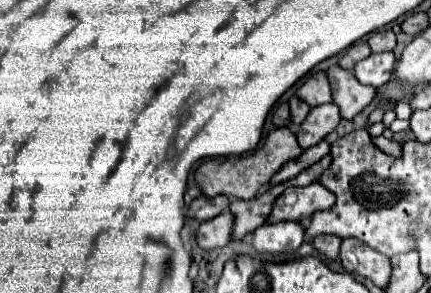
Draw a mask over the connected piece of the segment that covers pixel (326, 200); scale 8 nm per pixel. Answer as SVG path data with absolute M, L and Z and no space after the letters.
M311 182L309 186L287 188L273 204L269 222L293 220L293 222L309 222L309 218L319 212L327 210L335 204L335 194L323 188L321 182Z

